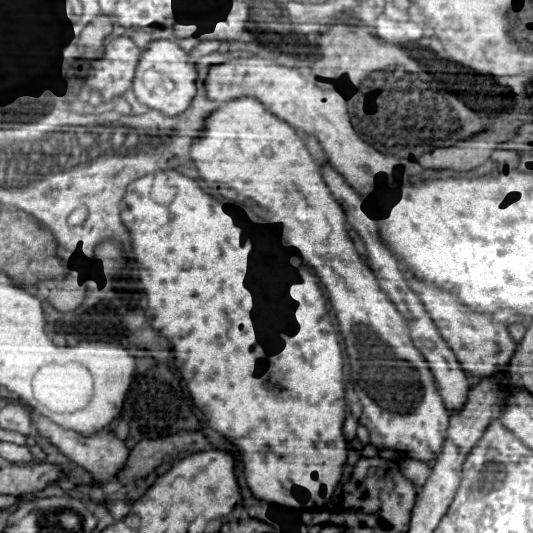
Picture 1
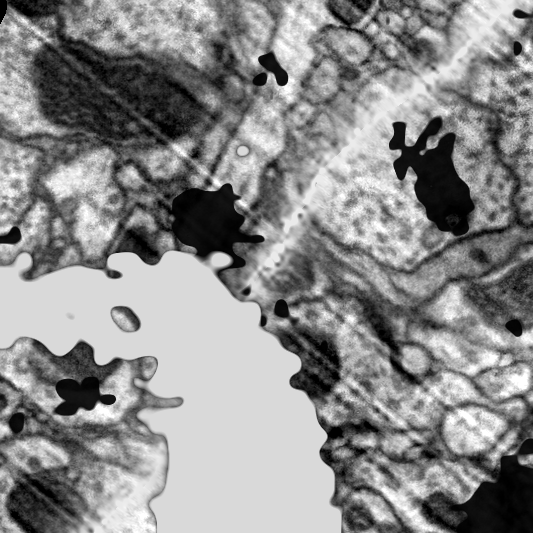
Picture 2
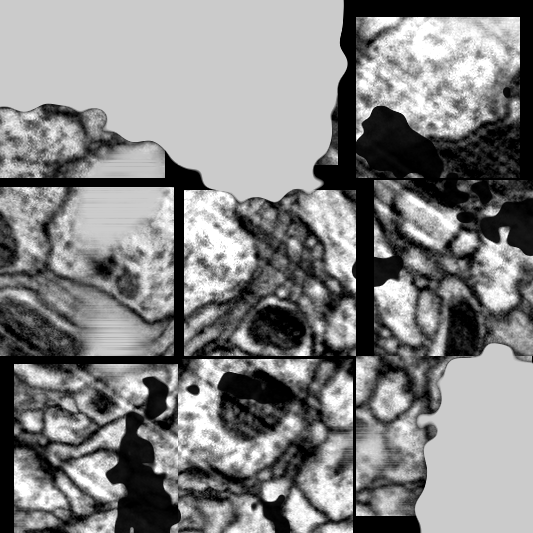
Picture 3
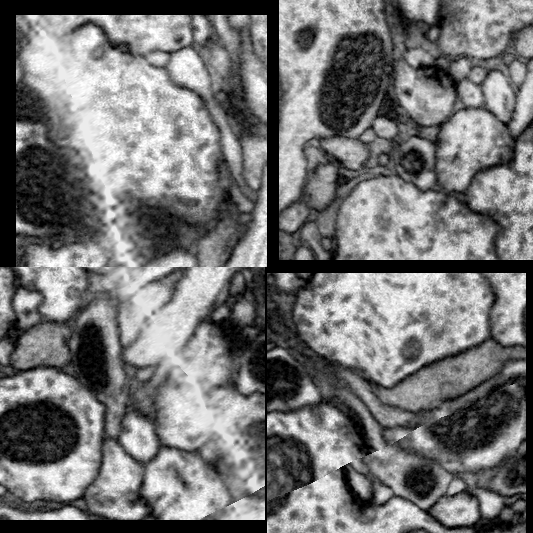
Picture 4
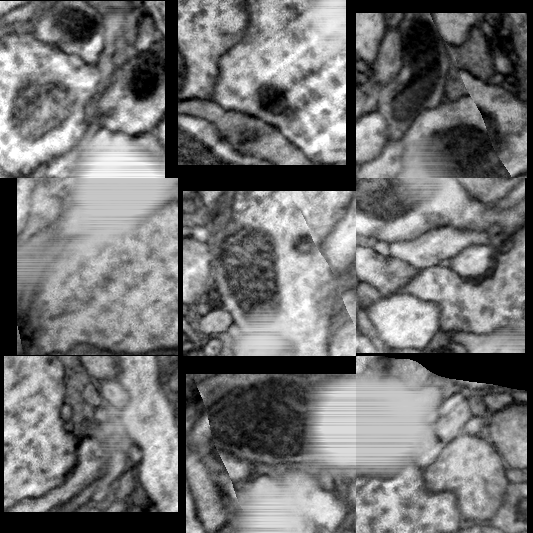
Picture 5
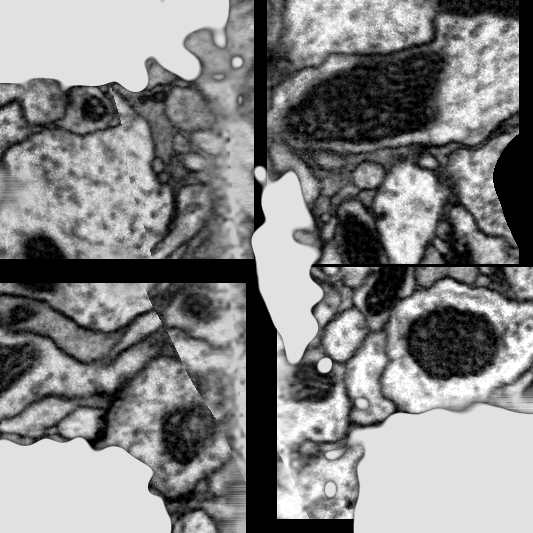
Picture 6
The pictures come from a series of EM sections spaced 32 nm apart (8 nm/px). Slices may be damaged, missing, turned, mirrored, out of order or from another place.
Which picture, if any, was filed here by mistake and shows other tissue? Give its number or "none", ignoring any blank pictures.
1

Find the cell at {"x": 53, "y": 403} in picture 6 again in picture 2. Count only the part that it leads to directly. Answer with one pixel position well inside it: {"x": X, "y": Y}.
{"x": 454, "y": 350}

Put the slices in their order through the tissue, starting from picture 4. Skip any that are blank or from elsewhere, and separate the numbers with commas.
4, 3, 2, 5, 6

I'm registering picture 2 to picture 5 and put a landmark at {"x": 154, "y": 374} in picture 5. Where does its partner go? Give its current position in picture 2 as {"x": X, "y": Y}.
{"x": 261, "y": 92}

